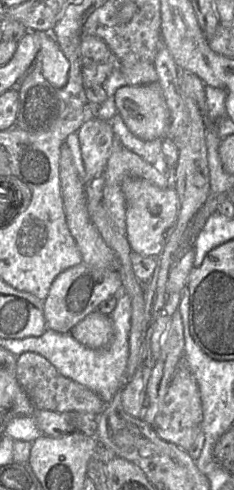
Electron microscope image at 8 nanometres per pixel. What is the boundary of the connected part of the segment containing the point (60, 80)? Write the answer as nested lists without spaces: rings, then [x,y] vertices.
[[[34,31],[40,43],[36,61],[41,62],[44,78],[55,88],[65,86],[68,79],[69,62],[53,36],[48,32]]]

